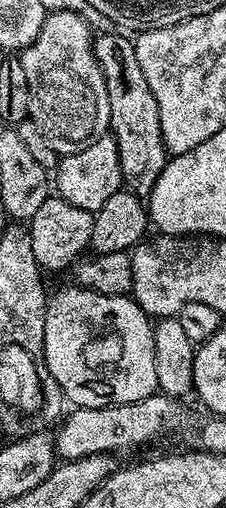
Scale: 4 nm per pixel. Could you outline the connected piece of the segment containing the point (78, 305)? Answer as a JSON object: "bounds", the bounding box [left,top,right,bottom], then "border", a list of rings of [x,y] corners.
{"bounds":[43,285,157,407],"border":[[[83,285],[76,287],[64,287],[56,296],[49,298],[44,312],[44,357],[43,366],[50,369],[54,381],[64,390],[64,399],[72,402],[76,407],[109,407],[110,405],[122,405],[123,403],[137,403],[146,397],[157,394],[156,386],[156,350],[154,349],[154,337],[152,336],[154,327],[150,322],[149,316],[135,299],[128,295],[103,295],[97,291],[91,290]]]}

